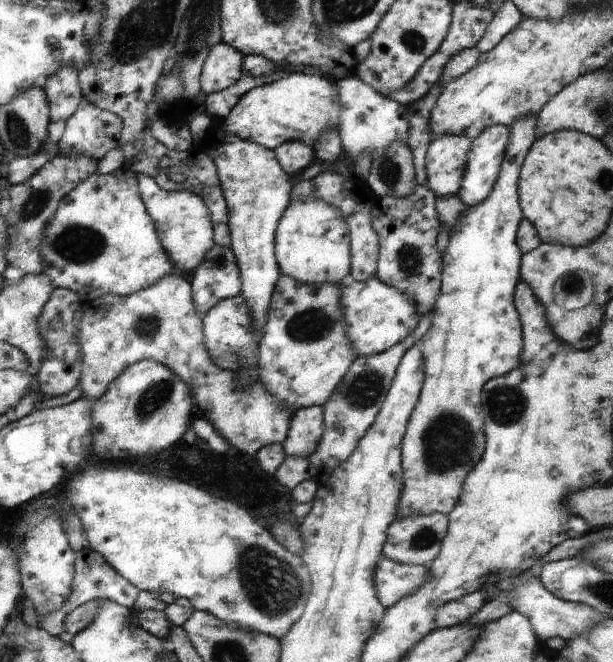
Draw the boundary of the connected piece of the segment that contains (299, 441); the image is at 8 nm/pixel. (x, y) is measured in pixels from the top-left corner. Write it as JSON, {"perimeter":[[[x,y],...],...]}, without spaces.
{"perimeter":[[[323,406],[296,410],[291,420],[291,430],[282,444],[285,456],[309,457],[319,447],[325,430]]]}

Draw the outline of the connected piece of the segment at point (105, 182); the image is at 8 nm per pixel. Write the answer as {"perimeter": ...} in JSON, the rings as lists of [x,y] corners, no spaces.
{"perimeter":[[[94,172],[78,183],[59,202],[54,218],[42,236],[41,255],[45,262],[42,273],[48,275],[54,288],[67,288],[87,300],[95,300],[105,294],[125,297],[159,283],[177,270],[168,256],[155,225],[139,193],[135,172],[130,176],[118,174],[99,175]]]}

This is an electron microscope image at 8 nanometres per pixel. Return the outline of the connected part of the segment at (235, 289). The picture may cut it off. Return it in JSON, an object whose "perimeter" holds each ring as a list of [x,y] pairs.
{"perimeter":[[[215,245],[195,268],[191,282],[195,307],[203,316],[220,302],[241,294],[242,277],[232,249]]]}

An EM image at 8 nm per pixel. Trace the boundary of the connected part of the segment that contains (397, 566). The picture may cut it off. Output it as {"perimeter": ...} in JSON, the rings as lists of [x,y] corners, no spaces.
{"perimeter":[[[381,556],[374,572],[375,588],[380,604],[385,609],[394,607],[400,599],[416,594],[418,588],[427,582],[428,567],[409,565],[387,560]]]}

